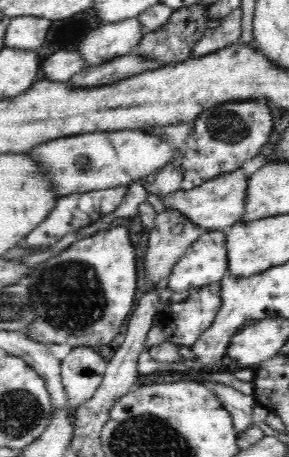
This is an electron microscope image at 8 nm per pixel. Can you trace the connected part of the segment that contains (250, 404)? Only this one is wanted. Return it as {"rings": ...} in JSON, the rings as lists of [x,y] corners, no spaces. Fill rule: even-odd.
{"rings":[[[211,384],[210,386],[223,407],[231,414],[236,434],[239,436],[240,433],[248,431],[248,428],[253,426],[252,410],[257,404],[256,397],[242,394],[240,390],[226,384]]]}

